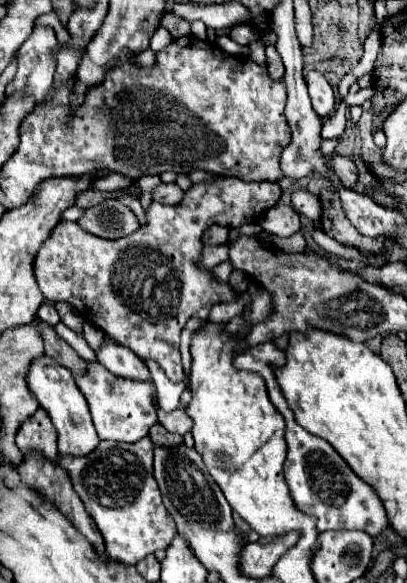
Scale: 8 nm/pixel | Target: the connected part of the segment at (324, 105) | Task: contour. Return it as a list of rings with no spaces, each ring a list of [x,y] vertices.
[[[310,71],[306,75],[306,85],[308,85],[308,93],[314,105],[314,111],[326,119],[332,111],[334,111],[334,93],[332,93],[332,85],[326,81],[326,77],[320,71]]]

